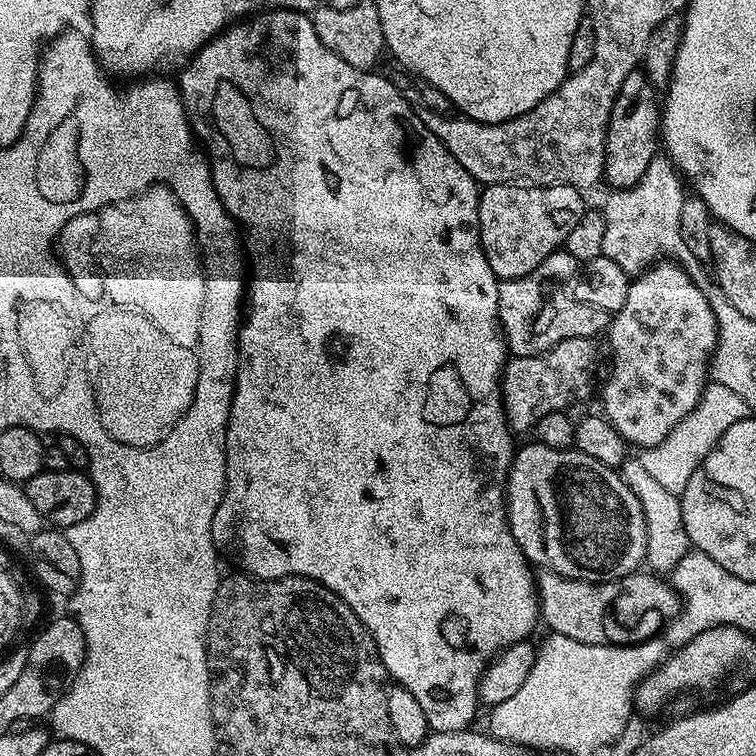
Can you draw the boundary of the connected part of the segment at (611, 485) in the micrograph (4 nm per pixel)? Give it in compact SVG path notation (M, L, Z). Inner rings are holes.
M529 442L525 448L517 447L508 472L506 503L514 542L518 542L529 564L537 569L575 580L605 584L633 575L639 569L636 567L645 563L647 520L639 499L617 469L602 466L602 462L594 462L594 458L586 454L572 448L550 450L550 446L535 442Z

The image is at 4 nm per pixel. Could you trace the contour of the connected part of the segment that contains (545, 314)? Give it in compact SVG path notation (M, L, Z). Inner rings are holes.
M565 250L552 252L539 264L531 276L514 278L501 283L498 290L498 314L504 338L508 341L508 350L512 356L537 356L549 352L558 342L566 338L596 338L610 323L610 314L598 310L598 306L583 304L575 295L555 292L550 279L568 273L574 267L570 253Z

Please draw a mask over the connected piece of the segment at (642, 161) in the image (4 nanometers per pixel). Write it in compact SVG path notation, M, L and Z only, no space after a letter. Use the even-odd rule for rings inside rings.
M643 70L626 74L626 78L618 90L610 114L608 133L604 139L604 180L612 183L613 189L634 186L634 182L638 182L638 178L642 178L642 174L646 174L646 166L650 166L652 159L658 155L658 133L662 128L662 104L658 96L656 100L656 93L658 93L658 88L648 80L648 76Z

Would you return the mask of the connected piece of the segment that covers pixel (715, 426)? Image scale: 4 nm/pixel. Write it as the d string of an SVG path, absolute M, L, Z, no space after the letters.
M715 382L709 383L694 410L690 410L690 414L686 414L686 418L682 418L678 426L674 426L670 434L662 438L662 442L658 442L653 448L643 449L638 459L642 466L646 466L647 473L659 481L664 489L680 497L686 490L686 482L690 482L694 470L698 470L706 454L714 450L722 434L726 434L726 430L730 430L734 422L742 422L749 415L746 402L742 402L742 398L734 394L734 390Z

